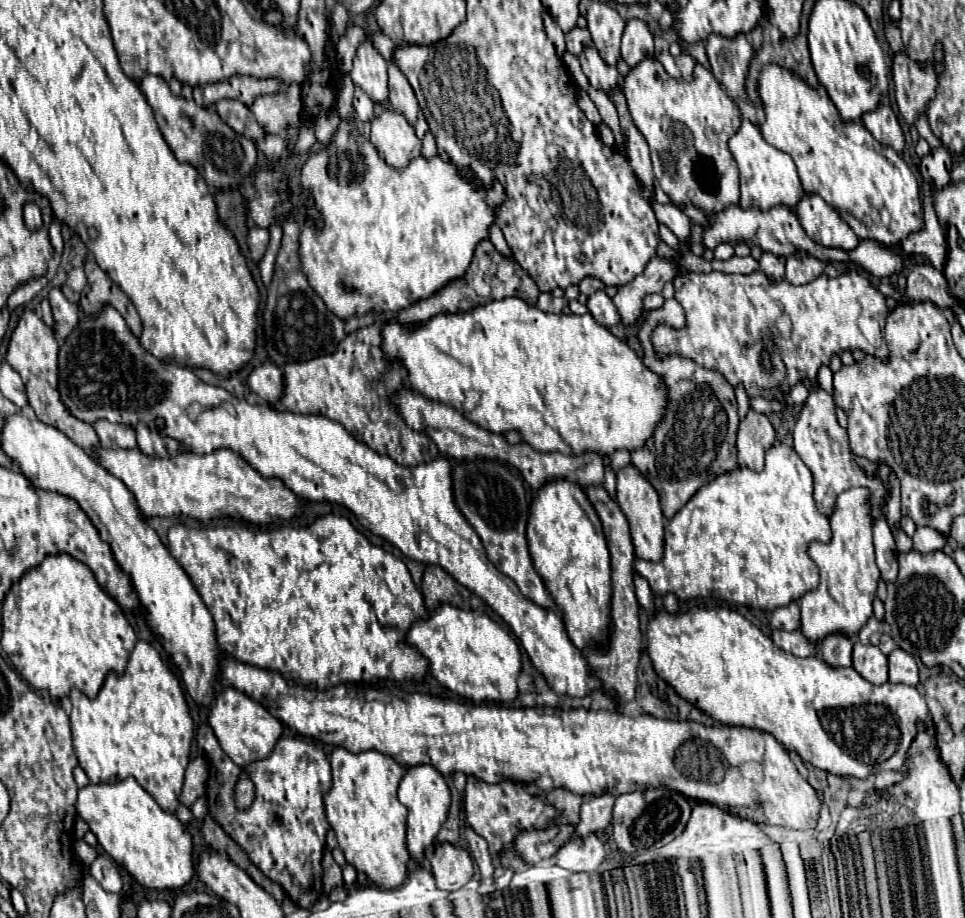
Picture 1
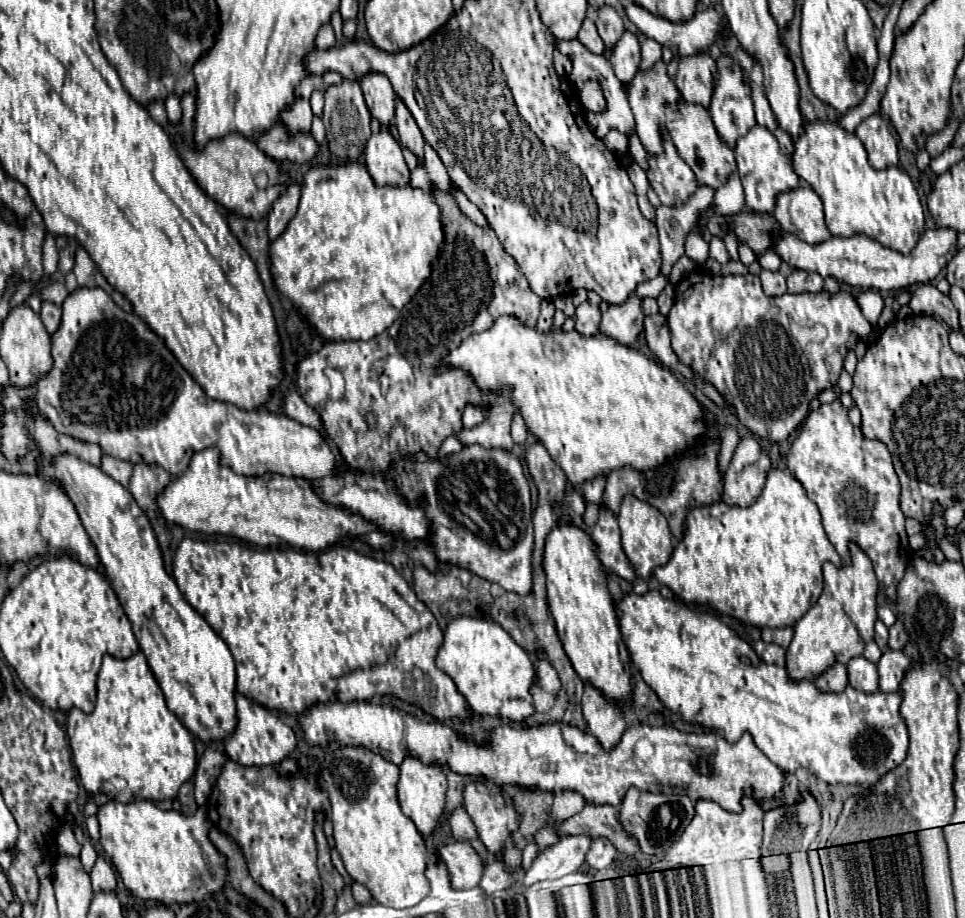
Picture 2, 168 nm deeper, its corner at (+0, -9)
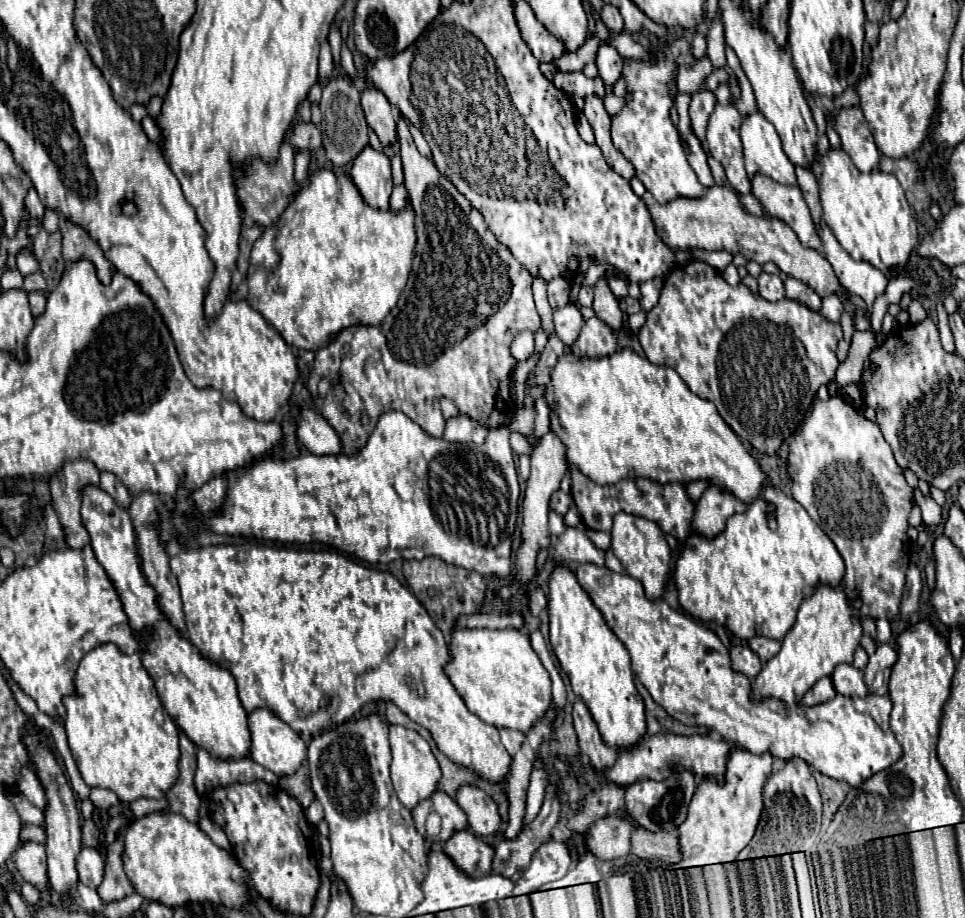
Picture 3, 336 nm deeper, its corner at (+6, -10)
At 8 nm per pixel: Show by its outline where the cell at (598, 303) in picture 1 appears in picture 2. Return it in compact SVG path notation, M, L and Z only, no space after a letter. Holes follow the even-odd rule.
M584 302L584 304L580 304L580 306L576 308L576 314L574 314L576 330L578 330L580 334L586 334L586 336L598 334L598 330L600 330L600 318L602 318L600 308Z

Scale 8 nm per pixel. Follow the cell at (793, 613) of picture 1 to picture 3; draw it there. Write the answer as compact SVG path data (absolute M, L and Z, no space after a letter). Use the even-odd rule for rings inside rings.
M756 635L748 641L748 647L760 657L762 663L766 663L768 659L772 659L778 651L780 651L780 641L776 639L768 639L768 637L762 637L762 635Z

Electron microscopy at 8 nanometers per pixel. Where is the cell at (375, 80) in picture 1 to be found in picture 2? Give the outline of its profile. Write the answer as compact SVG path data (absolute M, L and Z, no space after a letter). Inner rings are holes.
M370 72L360 80L360 86L370 114L382 126L390 126L394 122L394 98L396 98L390 80L380 72Z

